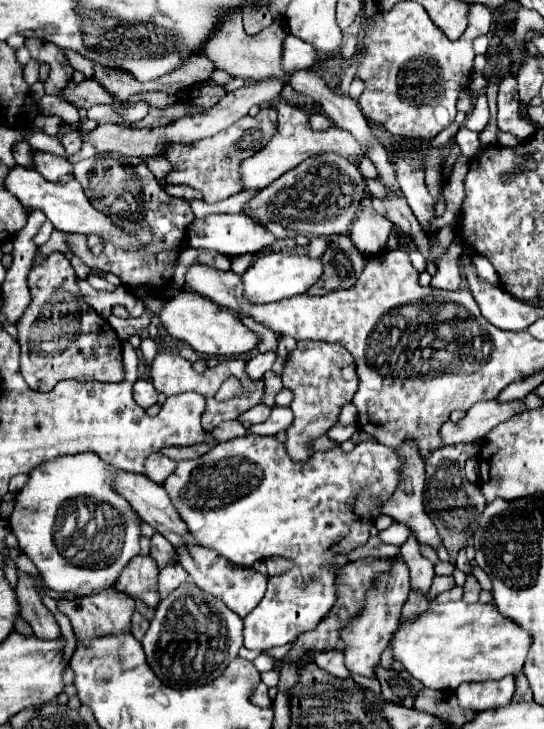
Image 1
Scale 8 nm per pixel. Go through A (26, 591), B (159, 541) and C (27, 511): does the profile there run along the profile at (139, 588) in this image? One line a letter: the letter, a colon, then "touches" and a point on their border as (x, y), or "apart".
A: apart
B: touches (155, 560)
C: touches (124, 566)

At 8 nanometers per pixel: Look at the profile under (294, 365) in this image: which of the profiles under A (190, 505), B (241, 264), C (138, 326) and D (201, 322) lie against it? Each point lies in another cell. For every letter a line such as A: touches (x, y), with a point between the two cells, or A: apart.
A: touches (292, 458)
B: apart
C: apart
D: apart

